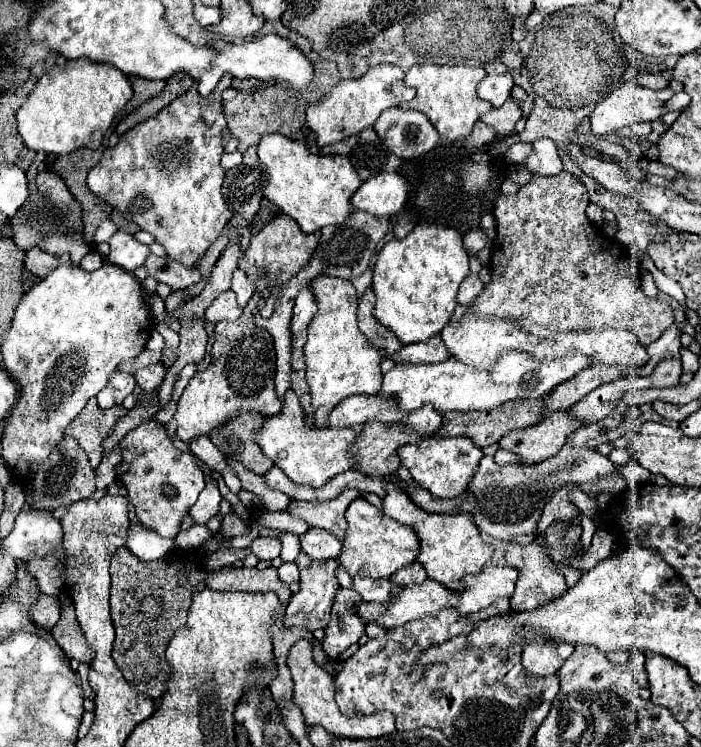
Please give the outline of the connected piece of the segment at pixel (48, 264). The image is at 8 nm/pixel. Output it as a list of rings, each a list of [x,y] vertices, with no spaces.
[[[31,249],[31,251],[27,251],[27,257],[25,257],[25,267],[27,267],[33,275],[37,275],[37,277],[41,277],[41,279],[43,279],[47,273],[51,273],[55,267],[59,267],[59,263],[61,263],[59,257],[51,255],[51,253],[45,253],[45,251],[41,251],[41,249]]]

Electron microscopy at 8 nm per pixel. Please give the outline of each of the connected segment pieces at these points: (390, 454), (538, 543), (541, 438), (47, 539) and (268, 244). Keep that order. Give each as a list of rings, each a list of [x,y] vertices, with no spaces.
[[[367,421],[353,453],[357,457],[357,469],[365,471],[369,477],[393,475],[399,467],[397,449],[407,443],[421,441],[423,435],[403,425],[385,425],[381,421]]]
[[[535,539],[529,545],[512,544],[505,555],[508,566],[519,571],[517,589],[515,589],[515,595],[511,597],[513,611],[529,611],[529,609],[545,605],[547,591],[551,591],[551,587],[559,587],[559,579],[565,579],[563,573],[557,567],[553,567],[553,561],[549,557],[549,547],[543,539]]]
[[[555,411],[537,425],[507,433],[499,445],[501,449],[515,453],[523,465],[533,465],[557,455],[565,445],[567,435],[575,429],[577,423],[573,423],[567,411]]]
[[[23,509],[17,515],[13,531],[5,537],[5,545],[17,561],[53,555],[63,543],[63,527],[49,511]]]
[[[279,215],[277,219],[267,223],[257,235],[251,237],[251,243],[245,255],[249,263],[259,263],[259,267],[267,271],[267,275],[275,285],[283,285],[287,283],[287,279],[297,275],[299,269],[311,261],[317,243],[319,243],[319,233],[303,235],[303,231],[299,231],[299,225],[291,217]]]

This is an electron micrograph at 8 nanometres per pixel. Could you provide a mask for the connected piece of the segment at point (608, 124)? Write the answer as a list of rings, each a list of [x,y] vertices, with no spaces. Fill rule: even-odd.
[[[625,83],[623,87],[615,89],[607,99],[603,99],[601,103],[597,103],[597,107],[593,109],[591,113],[591,131],[593,135],[597,137],[603,137],[603,135],[611,135],[615,133],[617,129],[621,127],[627,127],[627,125],[633,125],[633,123],[639,123],[639,121],[653,121],[653,119],[659,119],[665,111],[663,111],[663,103],[673,95],[673,91],[669,89],[661,89],[661,91],[653,91],[653,89],[645,89],[645,87],[639,87],[635,83]]]

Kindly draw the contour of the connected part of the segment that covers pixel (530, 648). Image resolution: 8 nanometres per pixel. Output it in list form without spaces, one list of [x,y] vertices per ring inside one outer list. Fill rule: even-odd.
[[[535,635],[523,649],[523,667],[531,675],[545,677],[559,671],[559,667],[567,661],[571,653],[571,643],[551,643],[549,639]]]

